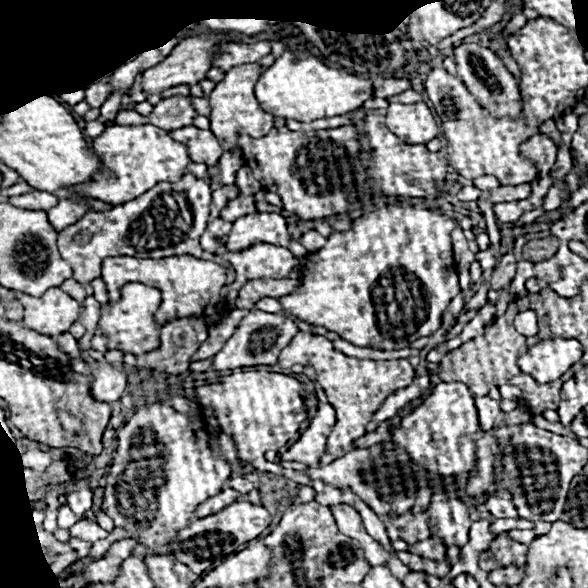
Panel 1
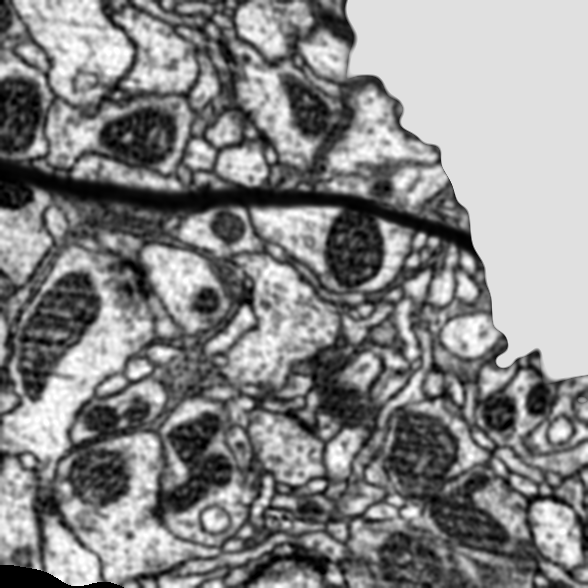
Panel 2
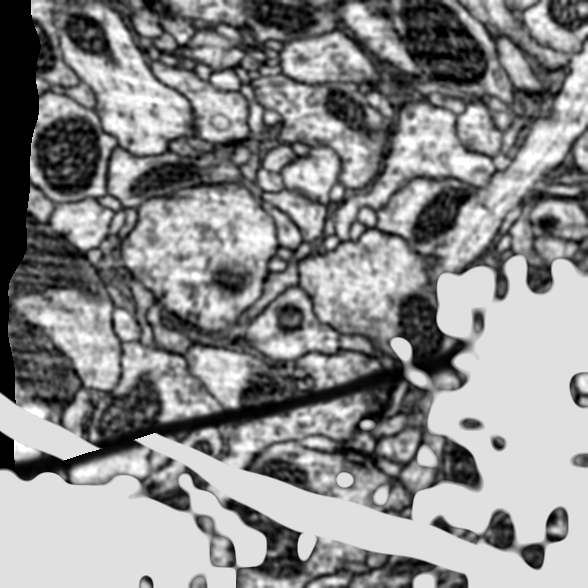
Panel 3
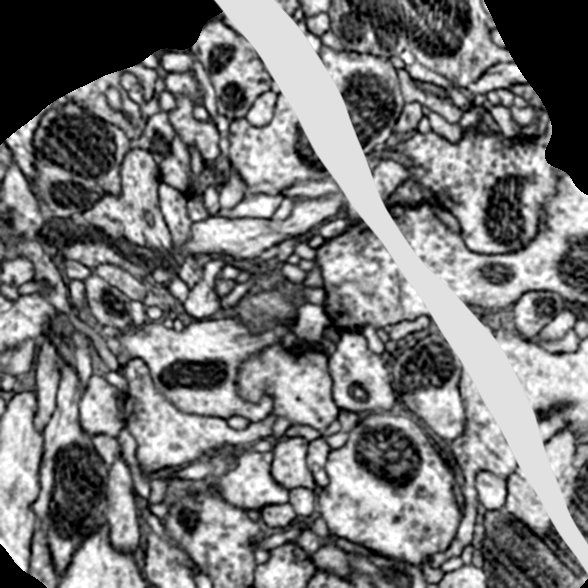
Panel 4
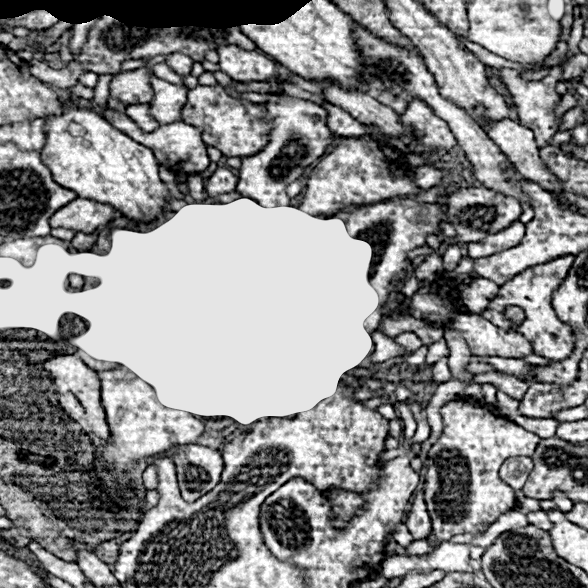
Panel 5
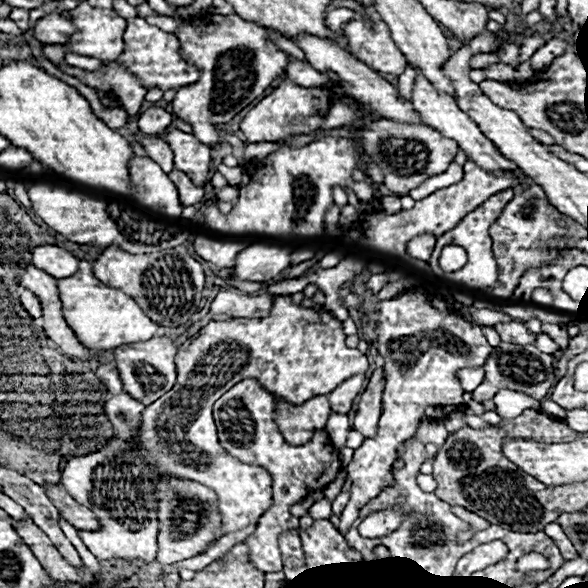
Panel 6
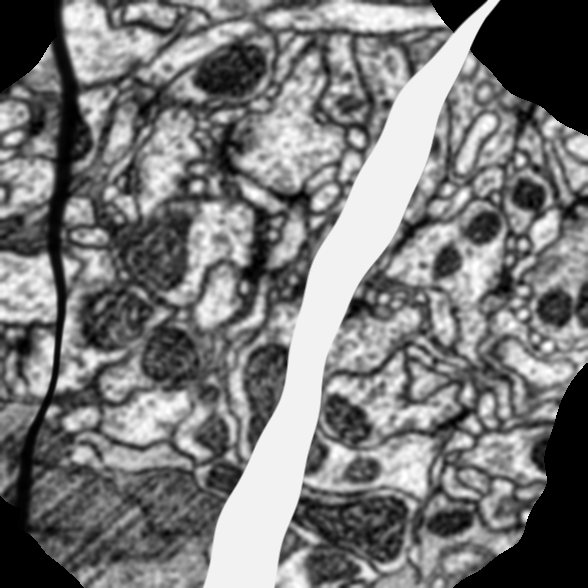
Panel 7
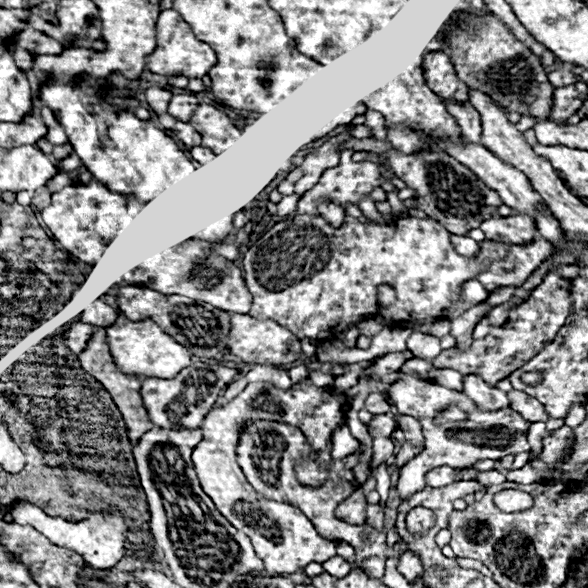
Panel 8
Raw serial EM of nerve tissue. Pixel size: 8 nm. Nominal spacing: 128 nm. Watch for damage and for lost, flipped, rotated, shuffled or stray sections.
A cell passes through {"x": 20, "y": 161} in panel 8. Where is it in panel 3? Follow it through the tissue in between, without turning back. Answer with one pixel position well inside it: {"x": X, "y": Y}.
{"x": 87, "y": 225}

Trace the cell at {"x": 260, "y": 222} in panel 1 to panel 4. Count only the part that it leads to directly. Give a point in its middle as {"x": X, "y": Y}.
{"x": 249, "y": 484}

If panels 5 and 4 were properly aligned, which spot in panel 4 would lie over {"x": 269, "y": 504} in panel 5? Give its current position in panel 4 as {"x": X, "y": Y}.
{"x": 498, "y": 244}

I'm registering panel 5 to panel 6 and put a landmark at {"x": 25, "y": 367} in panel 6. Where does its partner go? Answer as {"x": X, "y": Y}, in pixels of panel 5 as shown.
{"x": 74, "y": 458}

